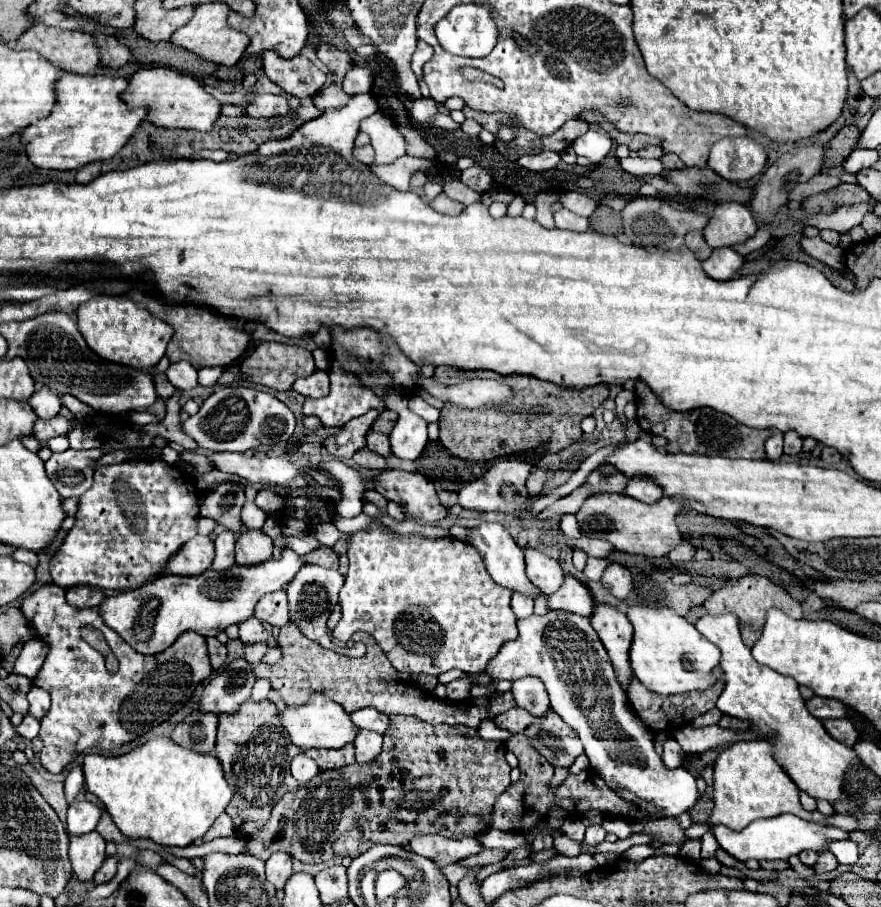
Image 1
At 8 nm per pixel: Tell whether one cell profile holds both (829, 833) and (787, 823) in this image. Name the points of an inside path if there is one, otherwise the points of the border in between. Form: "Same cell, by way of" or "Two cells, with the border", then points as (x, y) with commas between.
Same cell, by way of (806, 836)

